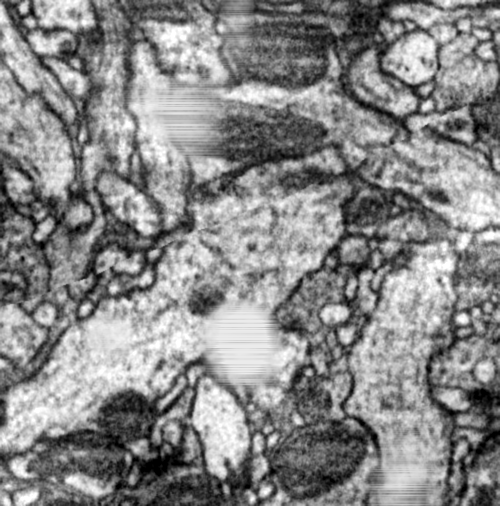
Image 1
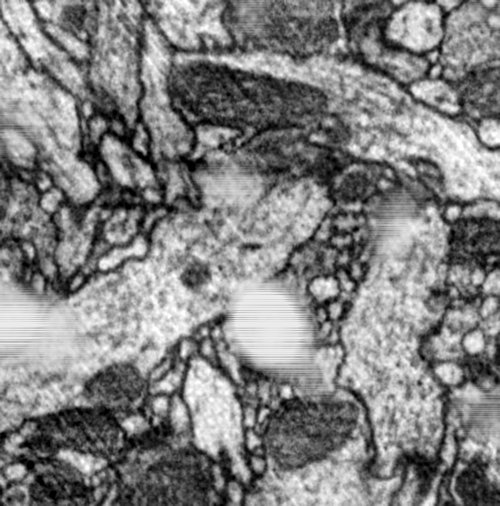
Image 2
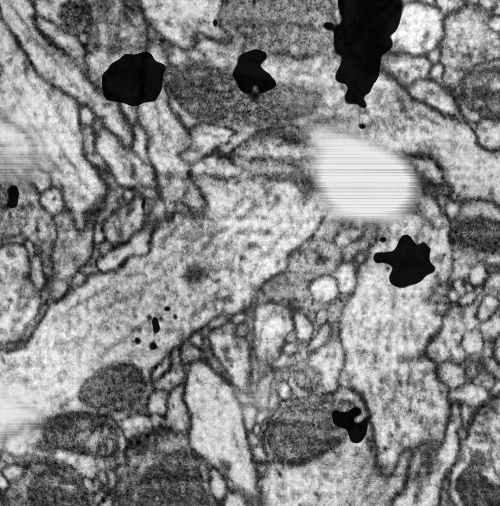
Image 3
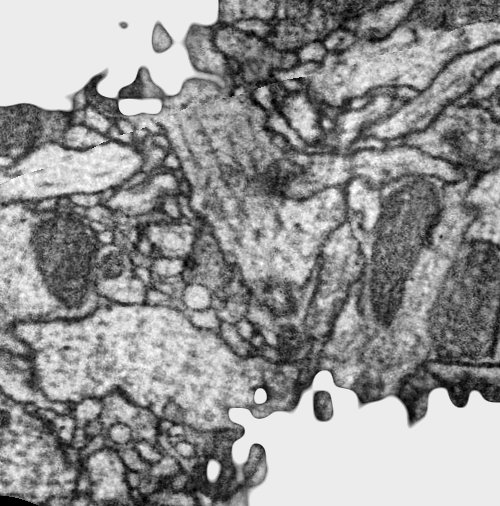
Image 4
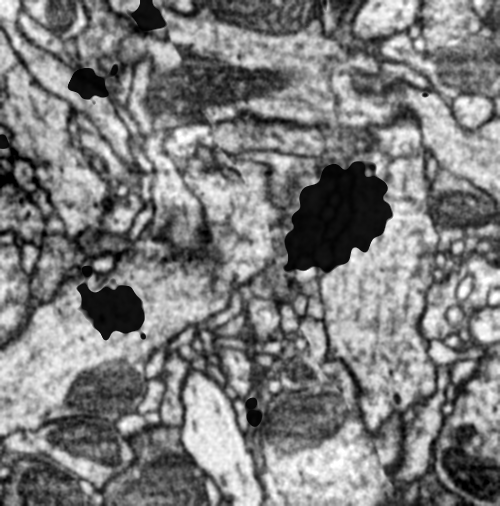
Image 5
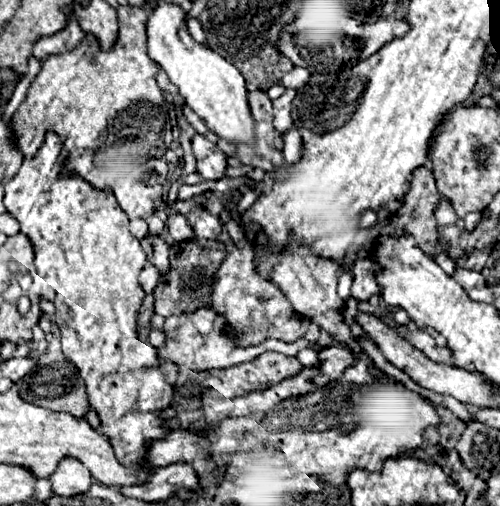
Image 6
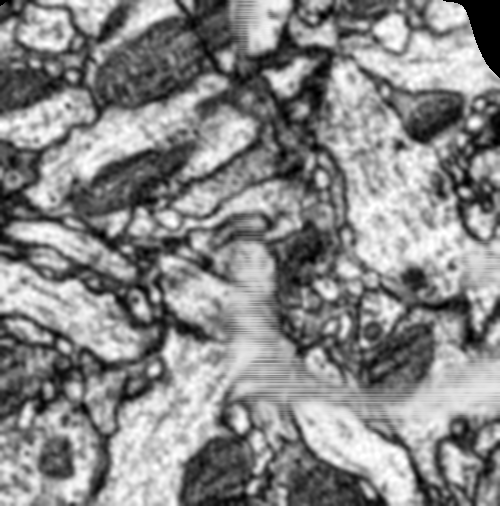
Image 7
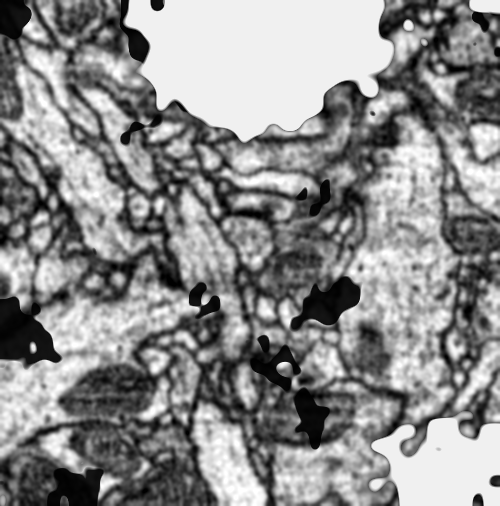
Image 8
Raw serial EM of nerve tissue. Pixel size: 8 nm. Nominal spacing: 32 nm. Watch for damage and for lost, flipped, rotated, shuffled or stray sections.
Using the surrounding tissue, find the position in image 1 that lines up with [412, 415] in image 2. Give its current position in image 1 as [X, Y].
[421, 442]

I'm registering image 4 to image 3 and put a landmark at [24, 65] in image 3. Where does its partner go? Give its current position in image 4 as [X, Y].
[472, 43]

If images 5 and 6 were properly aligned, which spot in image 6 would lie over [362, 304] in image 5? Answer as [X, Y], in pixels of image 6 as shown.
[96, 247]

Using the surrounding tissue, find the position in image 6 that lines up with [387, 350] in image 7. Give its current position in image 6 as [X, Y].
[140, 154]

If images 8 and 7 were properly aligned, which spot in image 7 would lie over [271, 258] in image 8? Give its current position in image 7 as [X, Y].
[275, 271]

